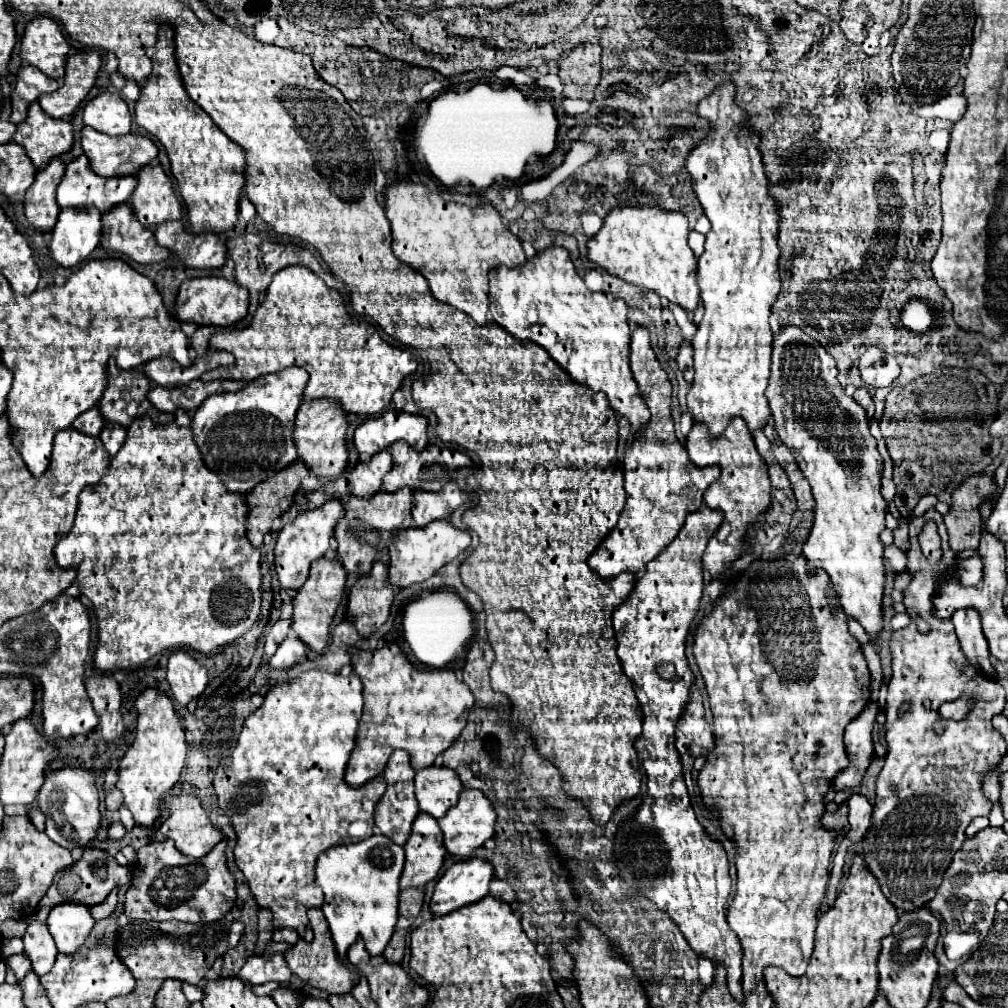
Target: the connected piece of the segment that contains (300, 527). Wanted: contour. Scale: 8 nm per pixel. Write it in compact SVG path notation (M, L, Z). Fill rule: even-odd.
M326 501L322 507L304 511L292 523L284 525L284 529L278 533L278 543L274 549L274 553L276 553L276 575L278 575L282 589L294 589L296 591L306 583L312 561L316 561L318 557L322 557L328 551L334 527L336 527L340 517L342 517L342 503L340 501Z

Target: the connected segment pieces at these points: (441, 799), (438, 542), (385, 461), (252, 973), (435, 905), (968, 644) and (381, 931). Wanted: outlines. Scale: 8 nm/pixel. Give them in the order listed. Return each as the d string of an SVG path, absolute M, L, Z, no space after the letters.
M426 767L416 773L416 799L420 811L440 819L452 805L456 805L462 783L452 769Z
M432 521L430 525L416 529L404 529L396 535L396 539L390 543L390 565L388 565L388 581L402 589L414 583L422 583L430 579L440 567L450 563L458 553L462 553L470 545L470 535L466 531L460 531L452 527L448 521Z
M388 451L376 453L368 461L354 465L348 473L348 491L354 497L370 497L382 487L382 477L390 471L392 457Z
M270 941L262 955L252 955L246 959L238 977L242 977L244 981L250 981L252 985L268 983L268 981L276 981L276 983L288 981L292 977L292 971L284 961L284 951L288 947L290 947L288 943Z
M472 857L454 863L434 887L434 895L430 901L432 915L448 915L464 905L480 901L488 895L488 883L492 877L492 865L484 859Z
M960 609L952 615L956 635L960 641L960 649L970 667L974 667L986 679L996 679L996 671L990 663L990 651L986 645L986 637L982 633L982 625L978 621L978 613L974 609Z
M372 835L358 843L346 843L338 849L328 849L316 861L316 885L324 893L322 913L328 921L336 953L350 967L346 949L364 939L370 955L382 955L394 933L398 919L398 879L404 865L404 849L386 835Z

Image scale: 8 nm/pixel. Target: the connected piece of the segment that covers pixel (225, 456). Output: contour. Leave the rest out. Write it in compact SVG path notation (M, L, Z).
M290 367L278 373L270 373L266 377L258 377L250 383L246 383L244 389L236 393L214 393L210 395L192 415L192 435L194 441L202 453L202 461L212 473L224 473L224 485L228 491L236 493L248 493L258 483L266 481L274 473L282 471L286 465L296 461L296 449L292 443L292 431L294 431L294 413L298 411L298 405L302 403L302 393L308 381L308 373L298 367Z

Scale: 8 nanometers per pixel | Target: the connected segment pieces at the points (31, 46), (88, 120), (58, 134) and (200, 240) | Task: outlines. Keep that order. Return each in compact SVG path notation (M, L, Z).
M50 17L32 19L20 41L20 57L38 67L46 77L64 77L64 63L70 53L70 45L64 39L58 23Z
M100 93L90 99L84 107L82 119L86 125L106 135L128 135L132 127L128 105L118 93Z
M34 101L28 107L28 117L18 125L12 141L26 149L26 155L36 169L44 169L52 157L70 151L74 141L72 123L48 117Z
M166 221L156 227L158 245L172 251L186 267L218 269L226 261L226 245L214 233L194 235L180 221Z

